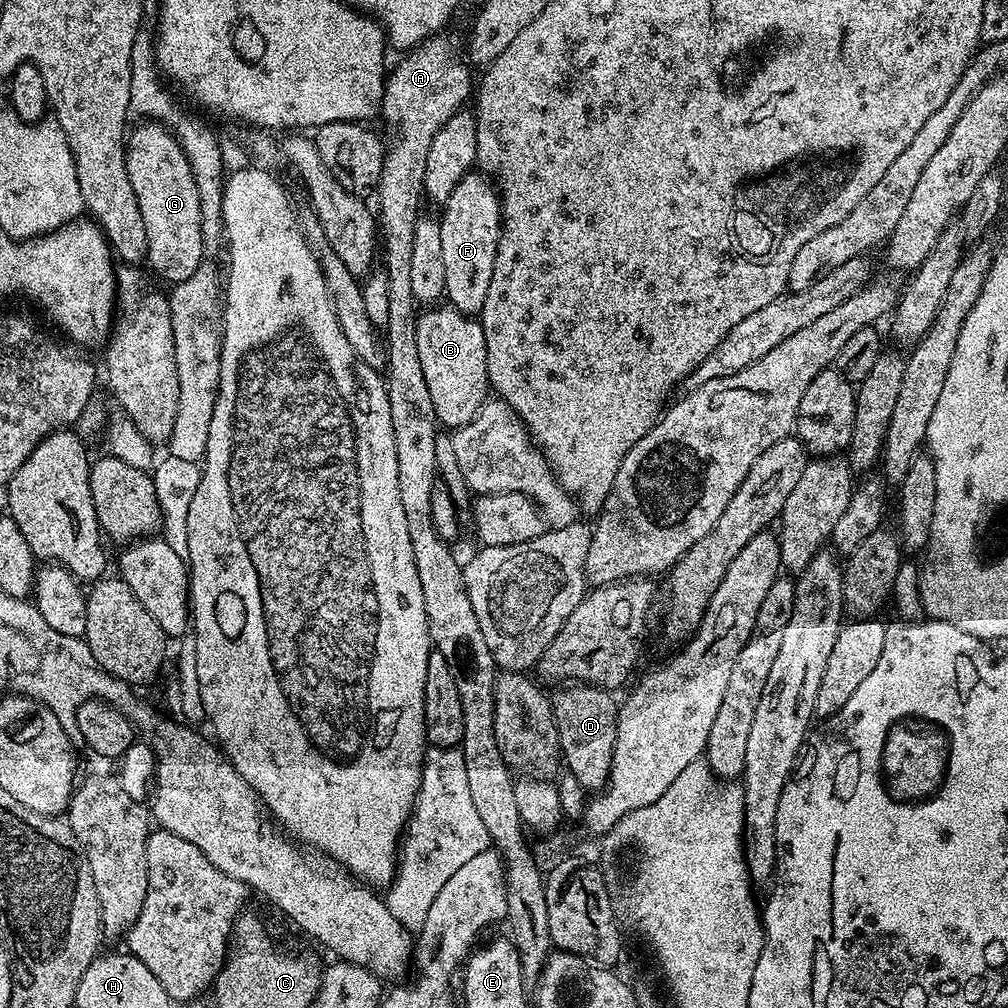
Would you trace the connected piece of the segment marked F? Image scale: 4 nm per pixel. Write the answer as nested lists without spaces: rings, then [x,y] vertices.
[[[473,170],[454,186],[454,194],[442,205],[438,219],[442,230],[442,258],[446,265],[447,303],[464,315],[475,317],[486,302],[490,274],[500,237],[500,193],[489,177]]]

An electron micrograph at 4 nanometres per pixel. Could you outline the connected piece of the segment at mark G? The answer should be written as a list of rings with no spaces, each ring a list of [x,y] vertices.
[[[158,123],[137,124],[140,125],[133,132],[131,129],[127,137],[124,157],[126,174],[130,178],[130,186],[134,186],[134,198],[138,198],[138,210],[142,210],[142,222],[146,225],[146,264],[161,281],[169,280],[169,285],[175,286],[190,278],[190,274],[194,274],[206,259],[202,246],[198,186],[194,182],[190,162],[176,137]]]

